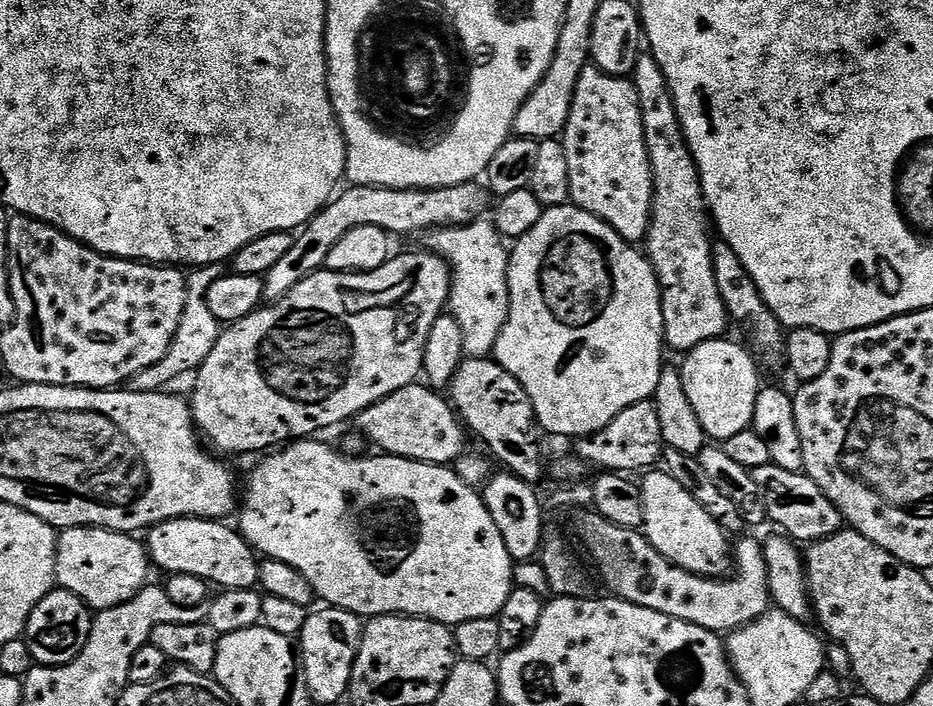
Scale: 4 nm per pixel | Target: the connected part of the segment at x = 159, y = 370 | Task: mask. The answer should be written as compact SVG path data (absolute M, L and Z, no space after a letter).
M226 262L203 264L191 269L187 274L186 286L186 307L182 312L182 319L178 324L178 331L171 343L170 350L166 352L166 357L162 362L155 363L154 366L147 367L146 370L139 371L127 380L124 385L125 391L130 393L146 393L163 391L169 387L170 383L180 376L188 373L195 373L200 368L202 362L210 356L210 352L217 345L217 340L222 331L220 321L210 311L210 306L206 302L206 294L209 293L210 286L218 278L222 278L229 273L229 265Z

